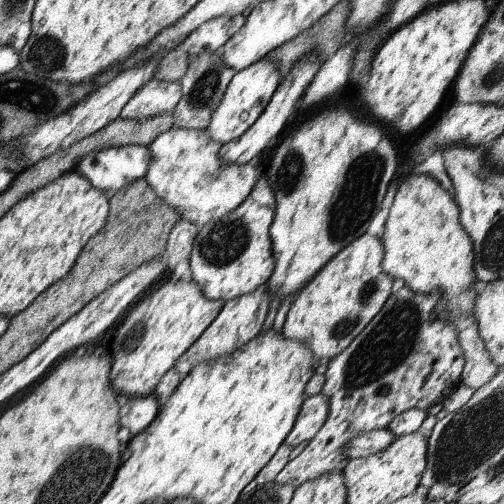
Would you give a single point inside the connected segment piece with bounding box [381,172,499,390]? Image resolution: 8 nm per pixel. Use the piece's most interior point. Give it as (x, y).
(424, 244)

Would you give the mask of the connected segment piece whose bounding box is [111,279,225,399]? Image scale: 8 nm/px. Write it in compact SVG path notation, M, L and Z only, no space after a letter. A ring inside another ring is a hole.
M170 279L158 286L154 294L146 294L128 310L114 334L114 340L124 342L112 356L111 384L114 391L128 399L152 395L164 374L175 368L180 356L210 327L224 304L224 301L208 300L193 280L175 282Z

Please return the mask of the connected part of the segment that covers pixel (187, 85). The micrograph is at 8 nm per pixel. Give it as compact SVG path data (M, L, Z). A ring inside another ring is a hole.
M217 51L205 52L199 56L190 57L188 70L181 79L181 100L176 106L172 128L206 129L210 124L212 112L224 98L224 92L236 74L234 68L228 68Z

